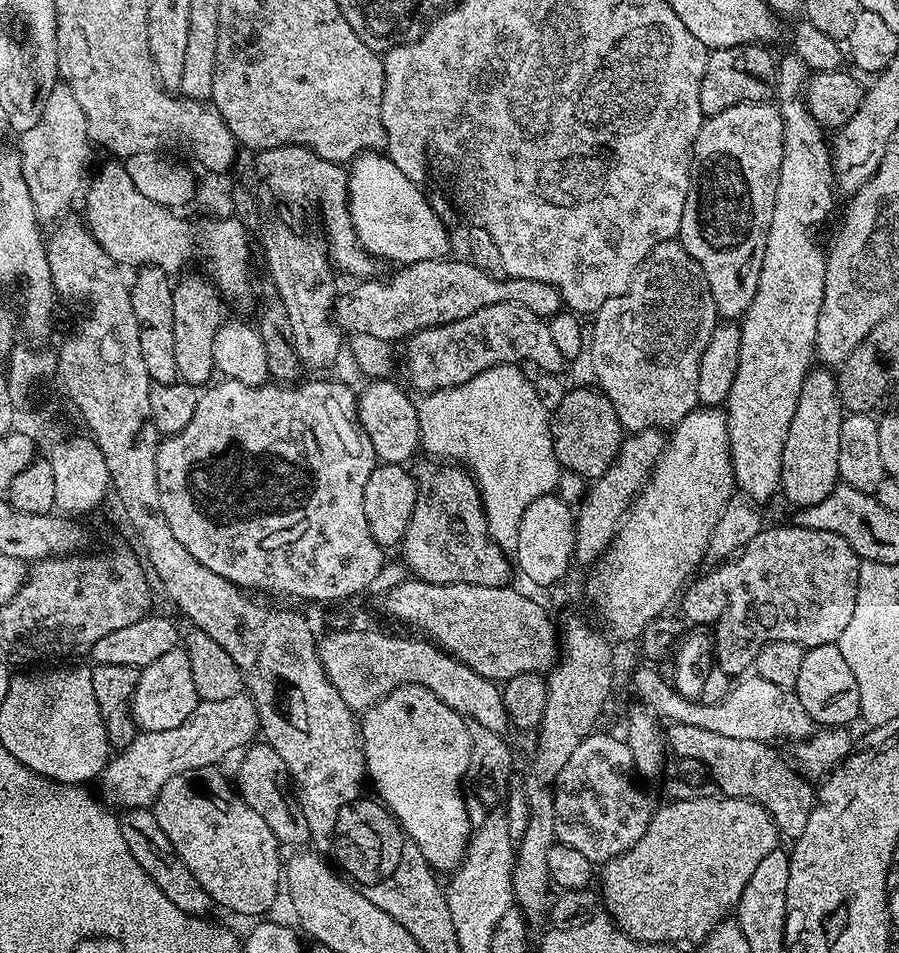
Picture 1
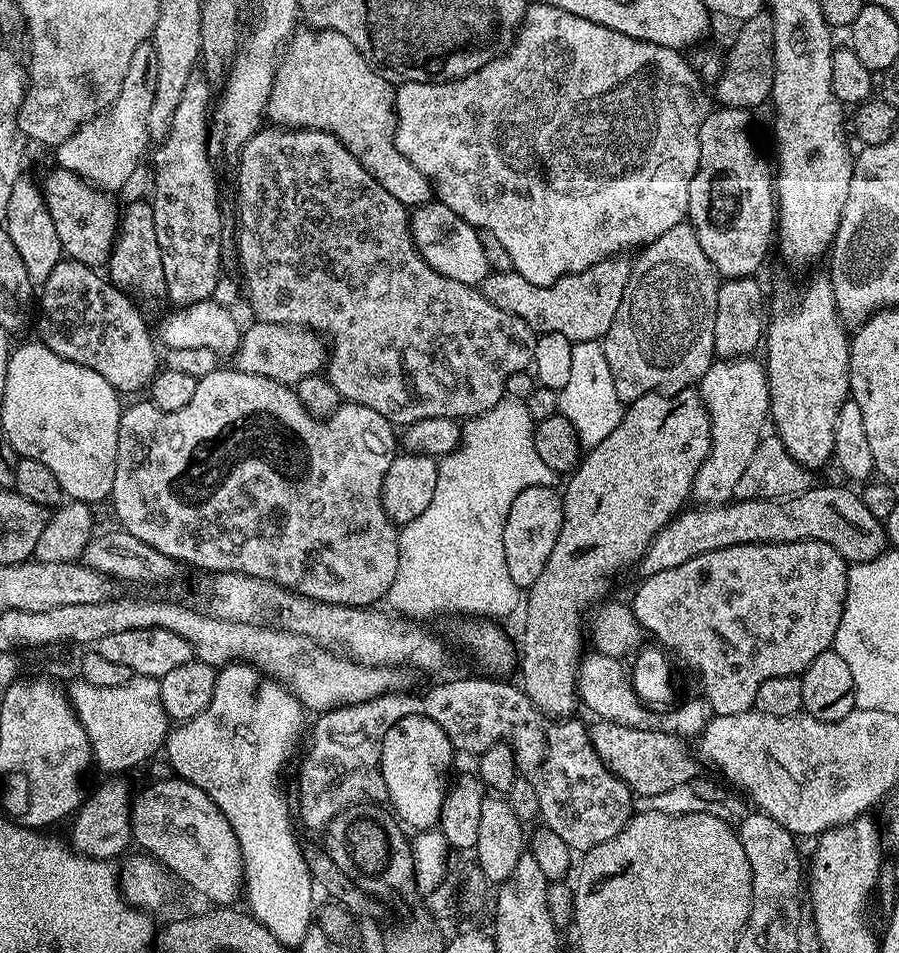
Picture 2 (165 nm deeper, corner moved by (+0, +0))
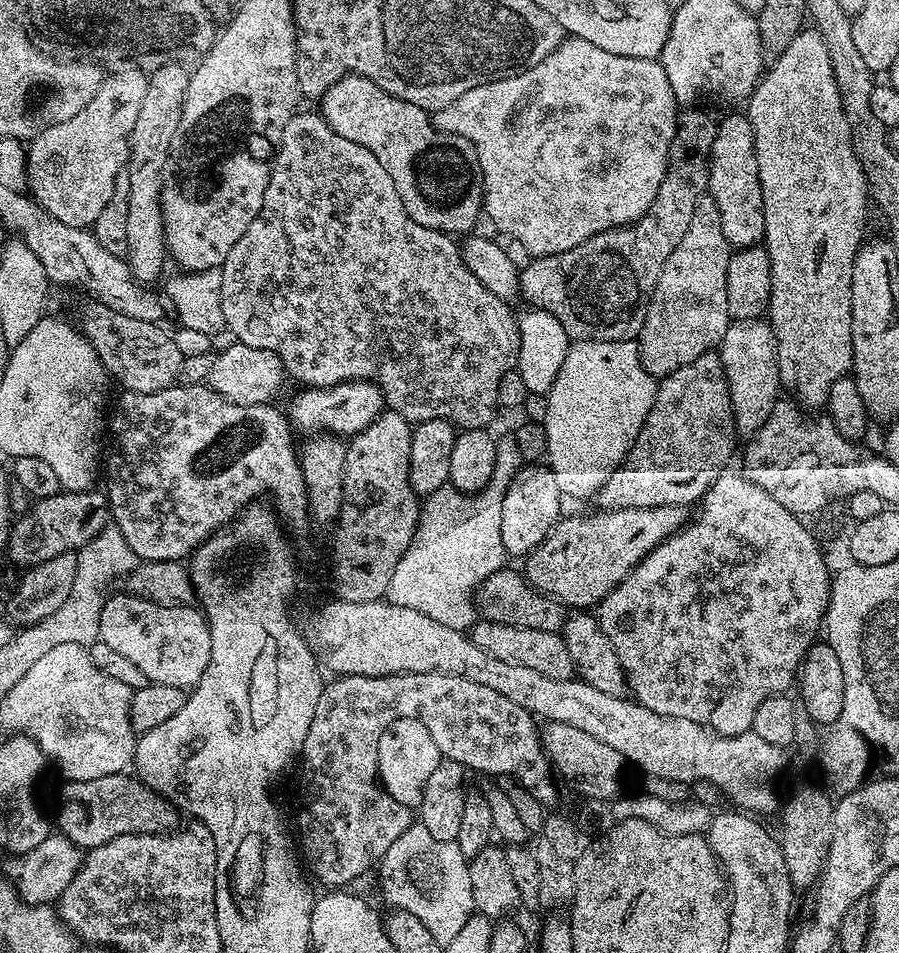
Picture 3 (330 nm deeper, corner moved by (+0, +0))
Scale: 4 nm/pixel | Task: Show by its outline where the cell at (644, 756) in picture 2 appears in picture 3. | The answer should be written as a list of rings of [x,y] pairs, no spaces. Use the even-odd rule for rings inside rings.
[[[551,722],[543,725],[542,743],[555,775],[570,787],[577,788],[582,795],[596,802],[614,800],[621,795],[620,775],[626,769],[626,761],[614,746],[606,746],[606,742],[594,738],[594,734],[586,734],[586,730]]]

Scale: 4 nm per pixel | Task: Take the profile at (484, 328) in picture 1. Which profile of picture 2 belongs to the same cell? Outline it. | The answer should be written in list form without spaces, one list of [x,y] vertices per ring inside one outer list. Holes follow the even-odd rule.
[[[264,126],[238,149],[238,156],[240,156],[240,173],[236,176],[236,186],[240,190],[240,220],[238,219],[236,249],[234,252],[236,256],[240,255],[240,272],[244,275],[244,292],[248,295],[248,304],[252,307],[253,314],[256,315],[253,317],[262,324],[290,324],[293,328],[311,330],[326,338],[327,343],[330,345],[330,351],[326,356],[326,375],[328,381],[334,386],[334,390],[338,390],[340,397],[345,401],[366,406],[370,410],[378,410],[378,414],[382,414],[382,418],[386,418],[394,426],[409,426],[418,423],[420,419],[426,418],[450,418],[460,422],[465,418],[481,416],[486,410],[490,410],[495,406],[498,401],[505,399],[505,388],[510,374],[527,369],[532,364],[534,346],[537,342],[537,337],[534,335],[532,327],[526,322],[522,322],[522,318],[518,318],[506,310],[498,310],[498,306],[494,306],[485,298],[483,291],[479,287],[472,284],[454,282],[454,278],[446,278],[442,274],[438,274],[438,270],[434,270],[434,266],[430,266],[430,262],[426,262],[426,258],[422,258],[422,254],[416,248],[416,243],[412,240],[412,221],[409,209],[405,208],[402,202],[398,202],[398,198],[394,198],[394,194],[390,194],[390,190],[382,187],[364,169],[362,162],[358,162],[354,158],[354,154],[350,154],[350,150],[346,150],[346,146],[342,146],[342,142],[338,142],[338,138],[334,138],[332,132],[319,132],[313,128],[287,129],[279,126]]]

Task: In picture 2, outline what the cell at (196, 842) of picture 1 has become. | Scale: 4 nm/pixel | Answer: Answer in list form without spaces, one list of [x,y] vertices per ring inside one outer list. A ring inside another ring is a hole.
[[[171,778],[172,780],[160,780],[157,784],[152,784],[149,788],[144,788],[140,793],[135,793],[134,799],[130,804],[130,819],[132,822],[132,840],[135,843],[140,843],[145,853],[156,859],[159,864],[163,864],[168,869],[173,877],[178,876],[182,883],[189,884],[194,891],[200,896],[205,896],[206,899],[212,900],[216,906],[232,906],[237,903],[236,899],[241,899],[242,885],[244,883],[244,873],[242,871],[242,861],[240,858],[240,847],[238,846],[238,838],[234,834],[234,830],[230,826],[230,822],[226,822],[226,814],[222,814],[222,810],[218,810],[218,806],[214,806],[214,802],[202,790],[198,790],[198,786],[194,786],[190,782],[179,778]]]

